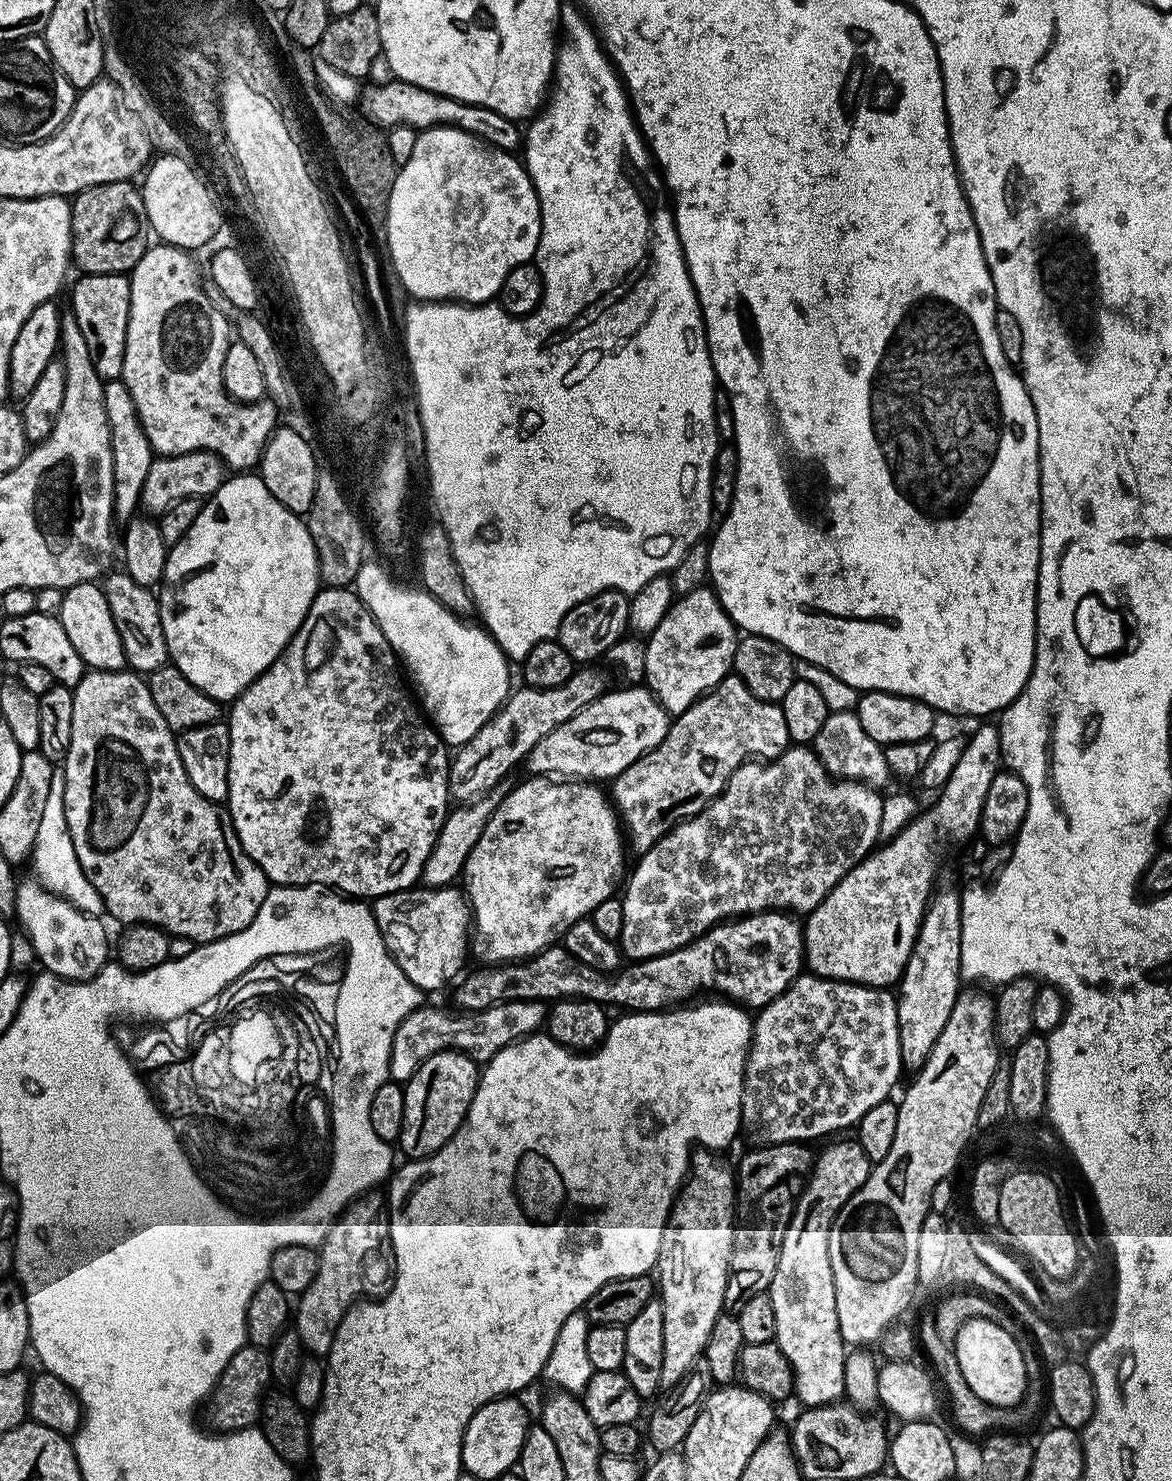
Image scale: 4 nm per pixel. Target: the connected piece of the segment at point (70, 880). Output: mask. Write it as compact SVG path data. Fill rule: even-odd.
M56 770L53 774L53 781L50 782L50 792L46 797L46 807L43 808L42 822L39 823L37 837L30 855L30 865L36 873L35 879L41 888L54 896L60 896L80 912L88 916L103 917L105 915L104 903L90 886L90 878L82 870L78 862L78 854L74 854L74 842L70 842L70 830L66 826L66 810L64 809L64 774Z

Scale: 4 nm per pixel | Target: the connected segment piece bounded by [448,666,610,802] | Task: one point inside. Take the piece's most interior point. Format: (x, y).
(527, 715)

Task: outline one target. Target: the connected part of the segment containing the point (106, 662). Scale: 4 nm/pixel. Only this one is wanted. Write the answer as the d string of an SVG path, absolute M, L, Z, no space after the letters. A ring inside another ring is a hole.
M99 583L75 584L63 589L58 618L62 622L62 630L66 630L70 637L74 650L78 650L82 662L89 669L118 672L125 667L122 640L118 638L118 626L114 626L114 614L110 614L106 594Z

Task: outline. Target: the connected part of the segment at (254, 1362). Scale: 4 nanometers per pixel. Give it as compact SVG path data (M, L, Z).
M245 1343L243 1348L230 1358L216 1388L212 1391L208 1408L208 1420L217 1433L241 1432L243 1428L255 1428L260 1424L260 1413L264 1410L268 1384L273 1383L270 1358L263 1348Z

